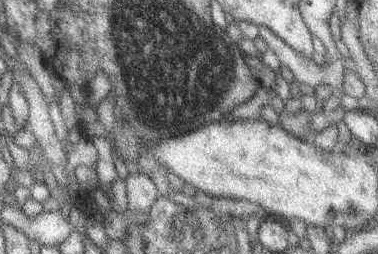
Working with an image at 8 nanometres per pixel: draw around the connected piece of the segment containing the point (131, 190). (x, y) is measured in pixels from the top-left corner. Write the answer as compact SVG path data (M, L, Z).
M131 169L125 178L126 211L147 214L155 198L160 194L156 191L151 178L147 174Z

